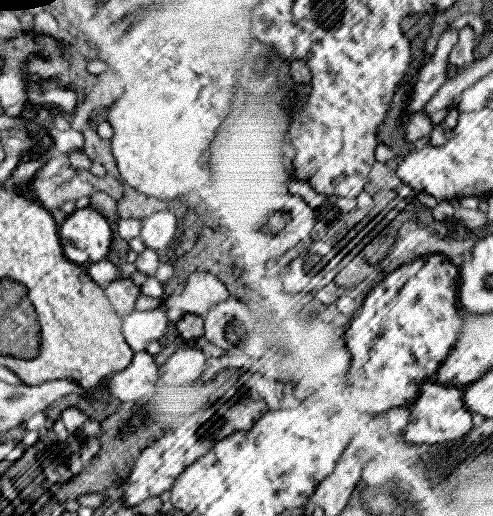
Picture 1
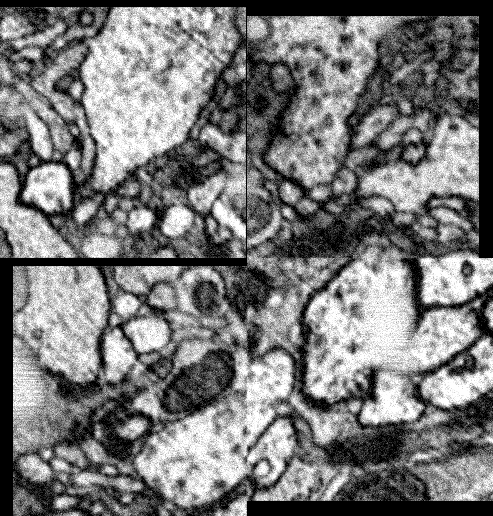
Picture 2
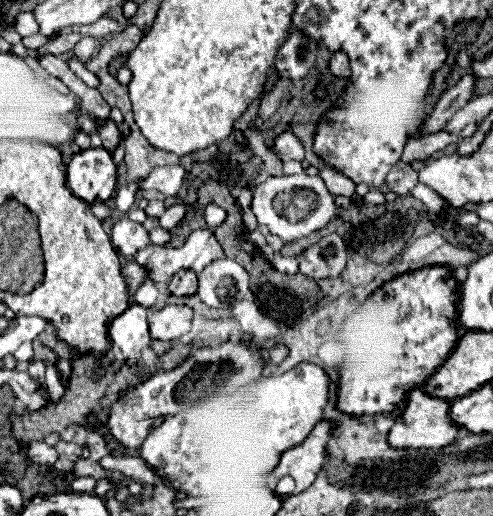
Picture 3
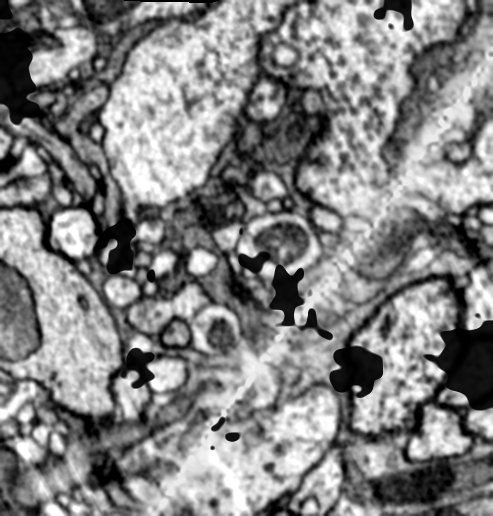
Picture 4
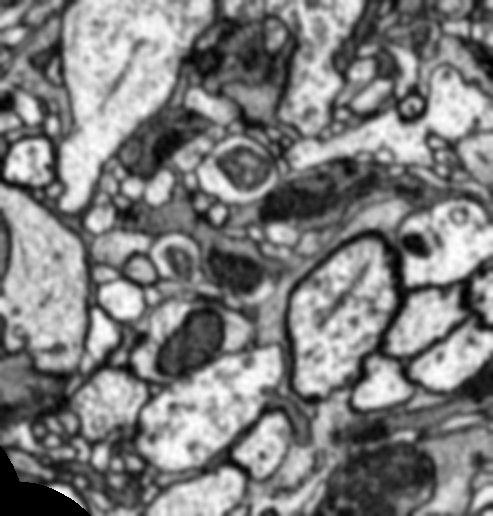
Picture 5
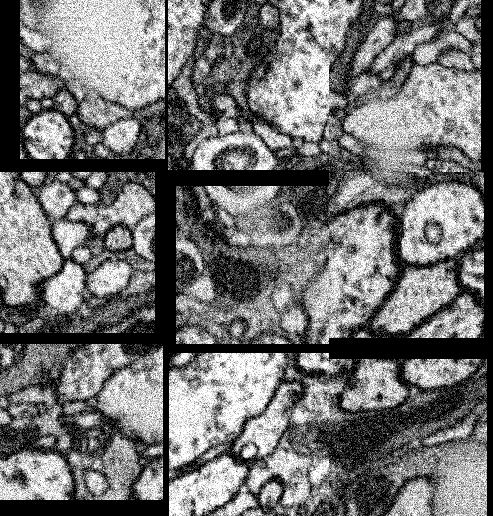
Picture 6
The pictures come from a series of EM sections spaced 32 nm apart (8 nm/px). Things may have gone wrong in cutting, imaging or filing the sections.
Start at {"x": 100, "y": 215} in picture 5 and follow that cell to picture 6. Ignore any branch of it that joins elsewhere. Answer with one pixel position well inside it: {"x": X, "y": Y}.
{"x": 56, "y": 198}

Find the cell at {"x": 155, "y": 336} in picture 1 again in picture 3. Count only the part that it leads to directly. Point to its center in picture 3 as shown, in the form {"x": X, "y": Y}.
{"x": 135, "y": 276}

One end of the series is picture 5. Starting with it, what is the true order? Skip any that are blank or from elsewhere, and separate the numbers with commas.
5, 2, 4, 3, 6, 1

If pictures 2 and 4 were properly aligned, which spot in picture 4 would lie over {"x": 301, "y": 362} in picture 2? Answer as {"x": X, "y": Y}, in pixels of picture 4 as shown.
{"x": 344, "y": 402}

